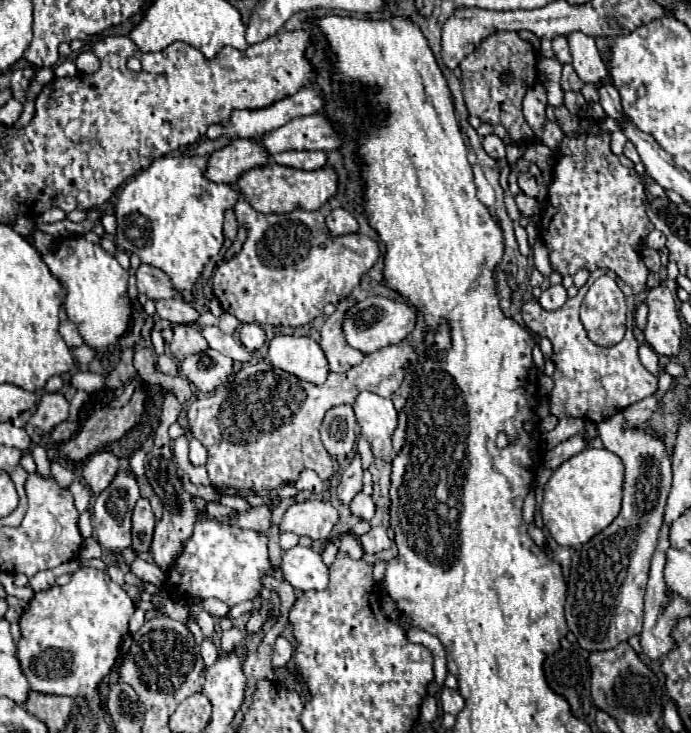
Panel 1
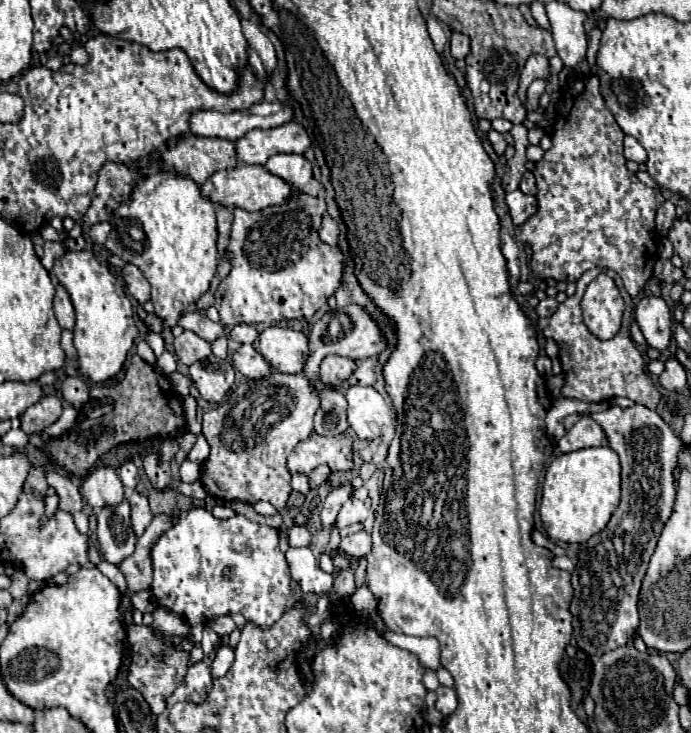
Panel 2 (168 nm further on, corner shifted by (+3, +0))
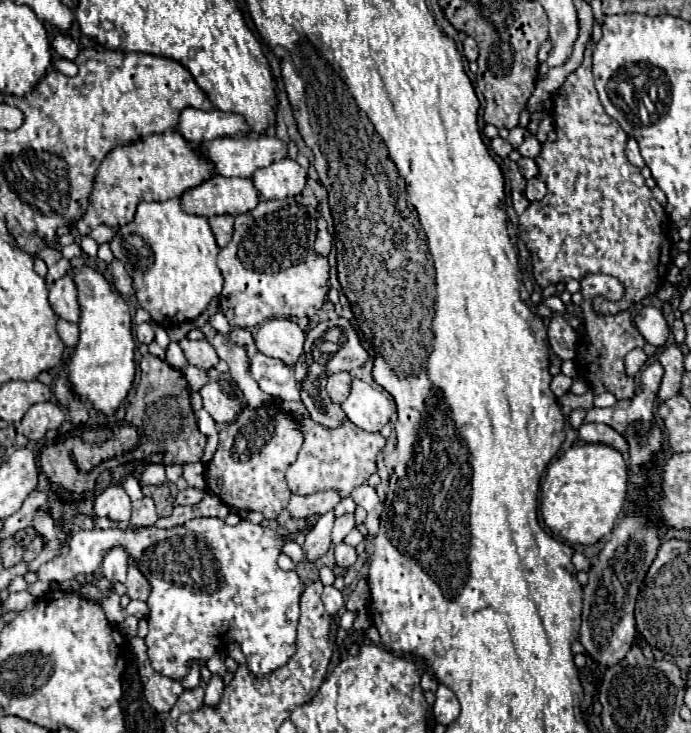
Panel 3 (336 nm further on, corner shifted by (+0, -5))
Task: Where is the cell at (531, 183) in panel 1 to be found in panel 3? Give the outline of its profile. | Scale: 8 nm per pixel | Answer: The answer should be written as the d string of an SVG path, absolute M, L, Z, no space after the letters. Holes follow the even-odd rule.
M531 178L531 180L527 180L525 196L527 196L529 202L533 202L533 200L543 200L545 190L547 190L547 188L545 188L545 184L543 184L539 178Z

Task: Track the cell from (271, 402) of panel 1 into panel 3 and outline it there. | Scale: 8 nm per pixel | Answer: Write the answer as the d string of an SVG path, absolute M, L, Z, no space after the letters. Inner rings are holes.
M275 404L257 410L245 406L237 420L225 424L219 432L219 448L205 468L207 490L229 508L257 510L265 520L275 520L291 498L285 470L295 462L301 444L303 434L299 430L299 420L281 412Z

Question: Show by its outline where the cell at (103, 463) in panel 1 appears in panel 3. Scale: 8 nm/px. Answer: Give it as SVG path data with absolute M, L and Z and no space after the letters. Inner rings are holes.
M109 486L95 500L95 514L105 516L115 522L125 522L131 518L131 500L121 486Z

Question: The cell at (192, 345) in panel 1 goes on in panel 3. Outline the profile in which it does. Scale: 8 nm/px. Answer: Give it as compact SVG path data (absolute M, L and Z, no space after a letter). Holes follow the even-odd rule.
M183 338L179 342L181 350L185 352L185 358L189 364L201 368L201 370L209 370L219 362L219 356L215 352L215 348L209 344L209 340L189 340Z

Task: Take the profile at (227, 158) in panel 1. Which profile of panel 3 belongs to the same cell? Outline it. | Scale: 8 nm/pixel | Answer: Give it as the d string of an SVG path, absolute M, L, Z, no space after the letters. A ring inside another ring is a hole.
M175 130L151 134L131 144L119 144L99 164L93 176L87 212L77 220L75 228L81 236L87 236L99 224L119 228L133 220L137 202L165 202L199 186L211 176L213 166Z

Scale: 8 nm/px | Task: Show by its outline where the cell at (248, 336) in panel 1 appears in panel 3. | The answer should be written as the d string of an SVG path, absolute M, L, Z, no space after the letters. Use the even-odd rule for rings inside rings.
M233 328L233 330L229 332L229 338L231 338L235 344L243 346L243 348L247 348L247 346L253 344L253 336L251 336L251 332L245 330L245 328Z

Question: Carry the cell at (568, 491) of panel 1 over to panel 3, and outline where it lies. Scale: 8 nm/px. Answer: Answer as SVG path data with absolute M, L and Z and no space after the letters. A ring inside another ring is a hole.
M575 444L547 470L541 486L541 514L555 536L571 544L595 544L605 538L627 498L627 464L619 450L607 444Z

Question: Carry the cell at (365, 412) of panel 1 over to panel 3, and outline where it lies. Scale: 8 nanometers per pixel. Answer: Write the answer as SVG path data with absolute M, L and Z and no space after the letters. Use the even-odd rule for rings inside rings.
M353 378L349 398L341 404L345 416L367 432L379 432L393 414L393 400L369 386L367 382Z

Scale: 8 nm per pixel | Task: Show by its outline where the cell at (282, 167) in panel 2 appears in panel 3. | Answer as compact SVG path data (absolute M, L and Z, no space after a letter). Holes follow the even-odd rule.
M283 158L267 168L259 168L251 178L259 196L265 200L283 200L287 196L297 196L303 192L307 182L307 170L291 158Z

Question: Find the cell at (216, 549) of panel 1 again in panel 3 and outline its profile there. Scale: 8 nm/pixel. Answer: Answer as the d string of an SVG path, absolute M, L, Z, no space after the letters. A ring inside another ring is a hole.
M193 518L183 526L175 528L151 526L125 530L119 528L79 530L79 534L71 536L69 550L63 556L57 556L43 564L37 570L37 578L43 582L63 582L73 580L77 574L97 572L107 550L121 546L125 548L133 564L143 572L151 586L151 594L147 598L149 634L145 638L145 644L155 672L173 680L183 680L189 672L191 660L207 662L225 644L237 642L247 658L249 672L257 678L263 678L275 668L287 664L287 660L295 654L299 620L301 582L293 570L285 572L277 566L277 558L283 546L277 536L279 534L269 526L251 524L247 520L241 520L237 526L227 526L219 518Z

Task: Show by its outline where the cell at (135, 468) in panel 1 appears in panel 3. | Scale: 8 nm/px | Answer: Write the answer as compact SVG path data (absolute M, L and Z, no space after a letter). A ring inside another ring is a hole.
M129 476L129 478L122 483L122 487L127 492L131 501L139 500L144 497L139 480L135 480L133 476Z

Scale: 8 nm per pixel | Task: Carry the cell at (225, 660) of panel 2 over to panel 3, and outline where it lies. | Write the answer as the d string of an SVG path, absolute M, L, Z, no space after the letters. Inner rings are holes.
M211 676L211 682L205 688L205 706L215 708L223 696L223 678L221 676Z

